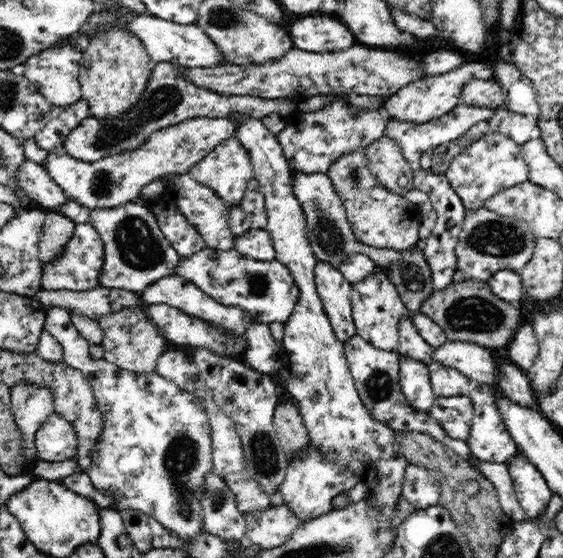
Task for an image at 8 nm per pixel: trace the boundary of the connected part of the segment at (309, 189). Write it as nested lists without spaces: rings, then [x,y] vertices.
[[[295,170],[293,180],[294,194],[304,210],[310,247],[317,262],[328,262],[331,266],[338,268],[351,254],[363,251],[373,262],[378,264],[379,269],[384,269],[403,256],[403,251],[386,248],[378,249],[361,244],[349,224],[343,201],[337,195],[331,179],[326,174],[305,174]]]

